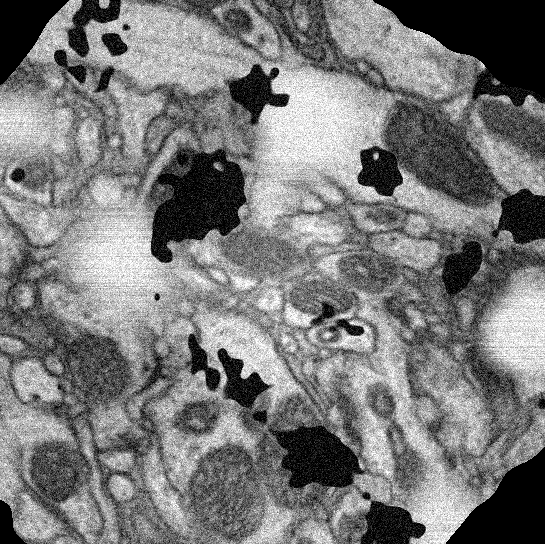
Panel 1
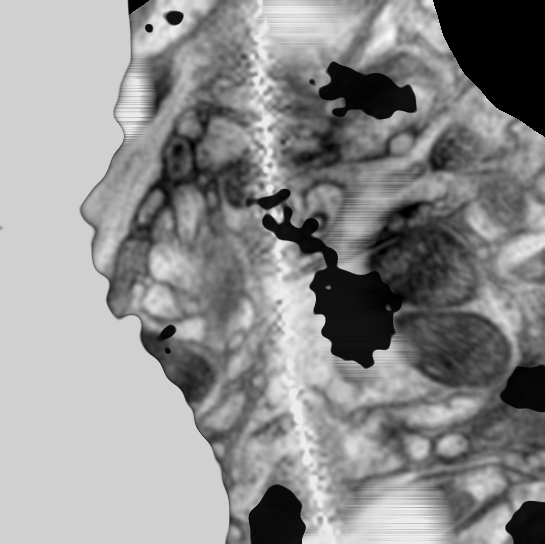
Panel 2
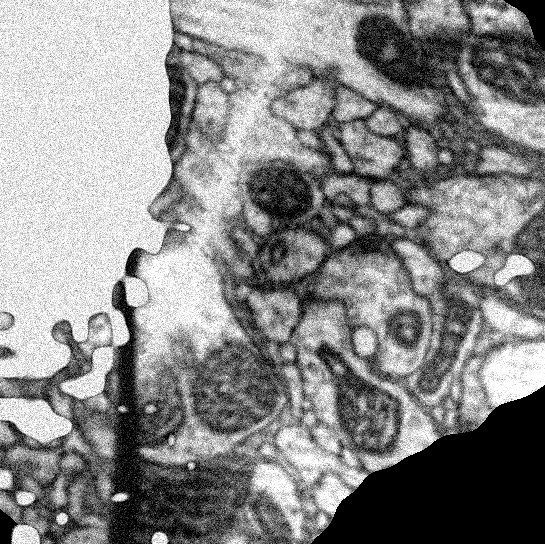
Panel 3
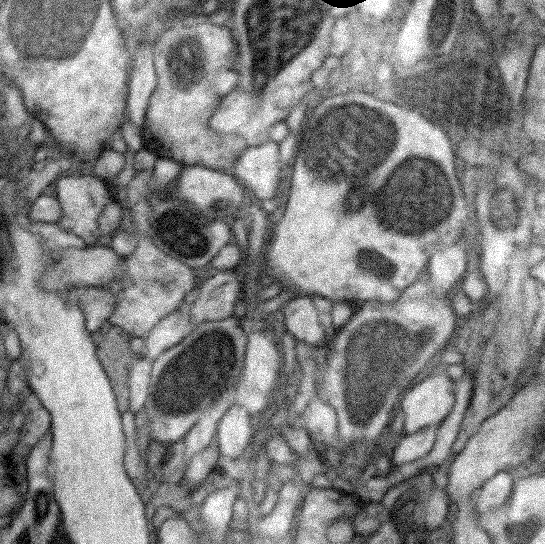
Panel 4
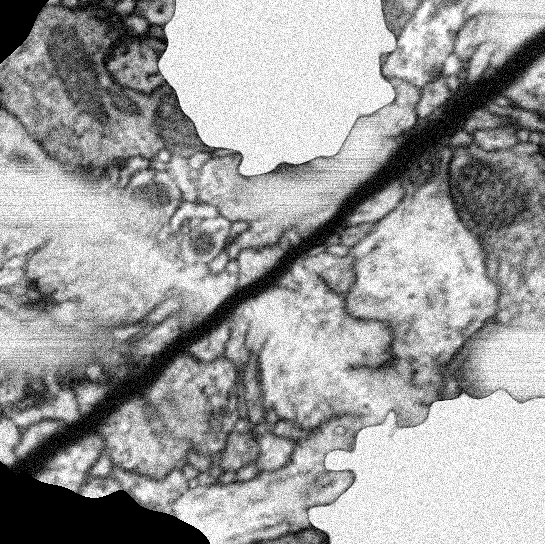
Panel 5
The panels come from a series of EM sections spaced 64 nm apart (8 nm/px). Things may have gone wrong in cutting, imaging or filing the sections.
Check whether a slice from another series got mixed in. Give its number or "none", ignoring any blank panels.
5

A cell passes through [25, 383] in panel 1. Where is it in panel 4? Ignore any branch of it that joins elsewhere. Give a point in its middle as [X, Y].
[429, 402]

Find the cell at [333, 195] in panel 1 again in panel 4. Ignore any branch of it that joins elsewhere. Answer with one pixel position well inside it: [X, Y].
[97, 303]

